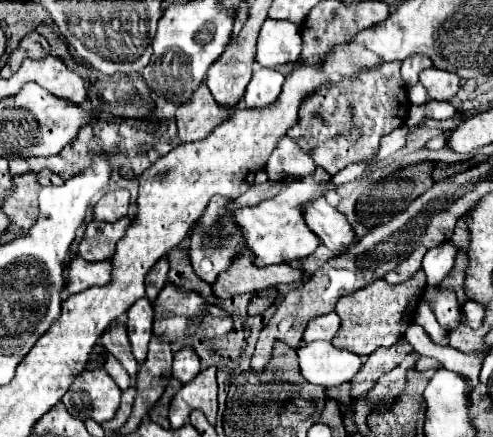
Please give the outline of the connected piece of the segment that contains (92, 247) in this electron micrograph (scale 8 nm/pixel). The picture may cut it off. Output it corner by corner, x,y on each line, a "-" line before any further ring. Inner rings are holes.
123,216
115,222
99,222
91,220
87,224
85,236
79,244
79,256
89,262
109,260
115,254
117,242
125,236
127,228
131,226
131,218

